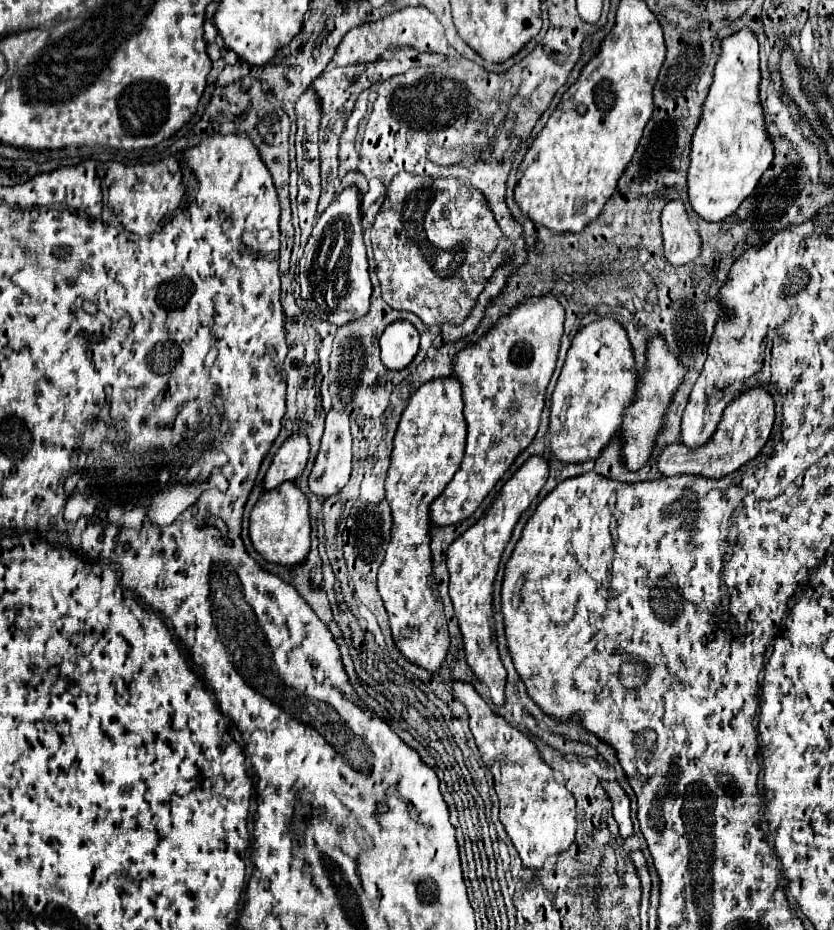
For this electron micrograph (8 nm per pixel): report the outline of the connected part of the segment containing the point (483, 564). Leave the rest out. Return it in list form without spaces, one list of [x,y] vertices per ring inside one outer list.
[[[531,456],[501,488],[499,496],[491,504],[485,516],[461,534],[449,550],[447,550],[447,570],[449,570],[449,596],[453,600],[455,616],[459,620],[459,628],[463,634],[467,664],[473,674],[483,682],[495,706],[501,706],[505,696],[505,668],[499,658],[495,626],[493,626],[493,582],[497,576],[497,566],[501,562],[503,550],[511,540],[511,532],[519,522],[521,514],[529,508],[529,504],[537,498],[541,488],[547,482],[549,462],[545,456]]]

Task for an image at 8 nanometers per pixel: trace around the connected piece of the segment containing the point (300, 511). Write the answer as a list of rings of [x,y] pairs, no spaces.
[[[283,482],[279,488],[265,490],[251,510],[249,518],[249,538],[253,548],[267,560],[275,564],[299,564],[309,550],[309,502],[305,494],[293,484]]]

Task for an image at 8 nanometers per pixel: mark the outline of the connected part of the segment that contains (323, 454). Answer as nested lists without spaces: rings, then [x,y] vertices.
[[[329,410],[325,418],[325,434],[321,438],[321,448],[317,454],[317,460],[313,464],[313,470],[309,474],[309,490],[317,498],[329,498],[341,492],[341,488],[347,484],[351,474],[351,432],[349,432],[349,418],[345,412]]]

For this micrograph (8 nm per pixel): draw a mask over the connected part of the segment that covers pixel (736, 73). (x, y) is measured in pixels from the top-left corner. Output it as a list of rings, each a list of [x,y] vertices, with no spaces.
[[[745,28],[721,42],[713,84],[691,140],[687,194],[693,212],[707,222],[721,222],[755,190],[771,160],[773,146],[765,132],[759,102],[759,44],[755,34]]]

